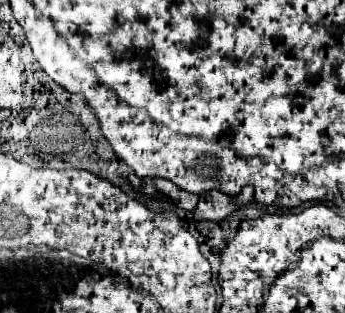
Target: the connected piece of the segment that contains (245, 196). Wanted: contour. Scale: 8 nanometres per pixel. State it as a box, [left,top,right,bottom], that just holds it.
[194,187,254,221]

